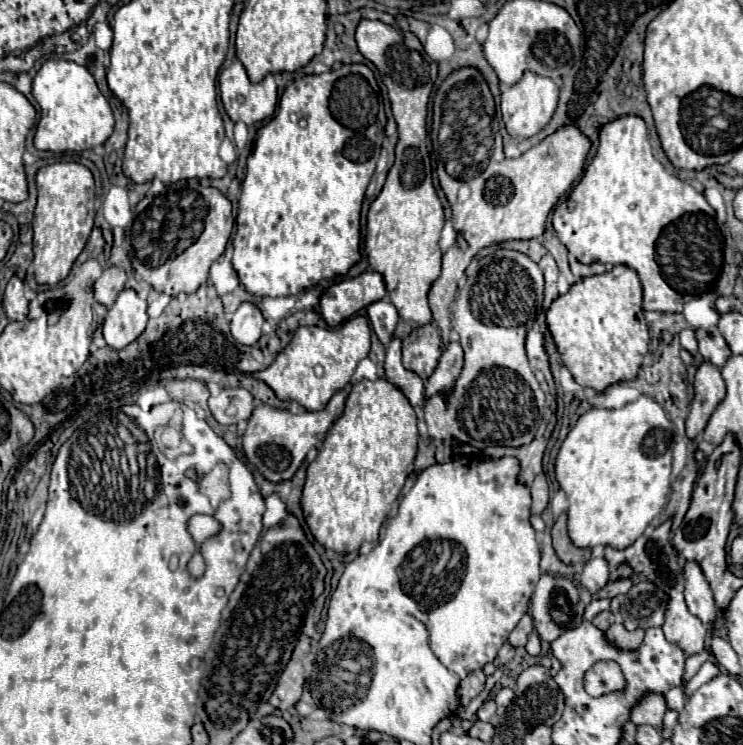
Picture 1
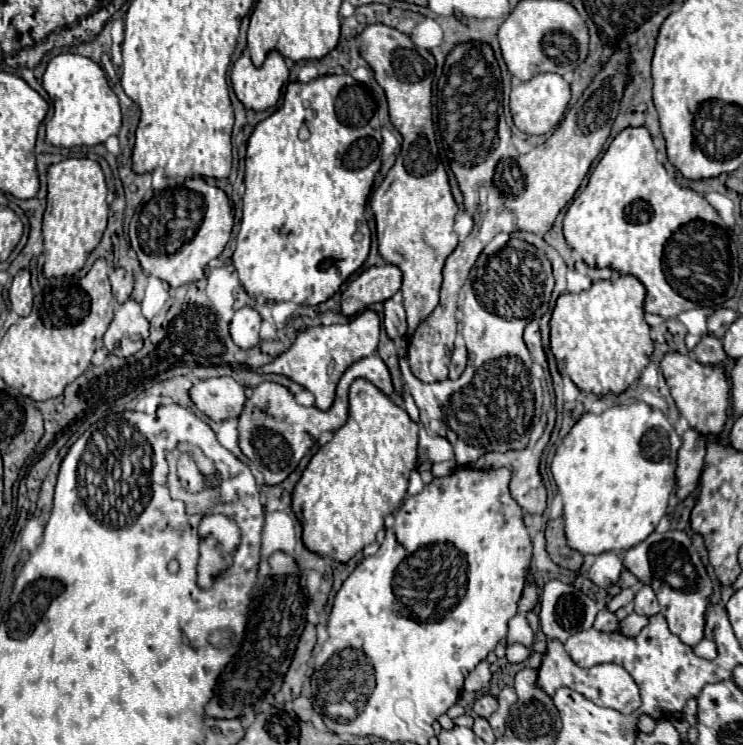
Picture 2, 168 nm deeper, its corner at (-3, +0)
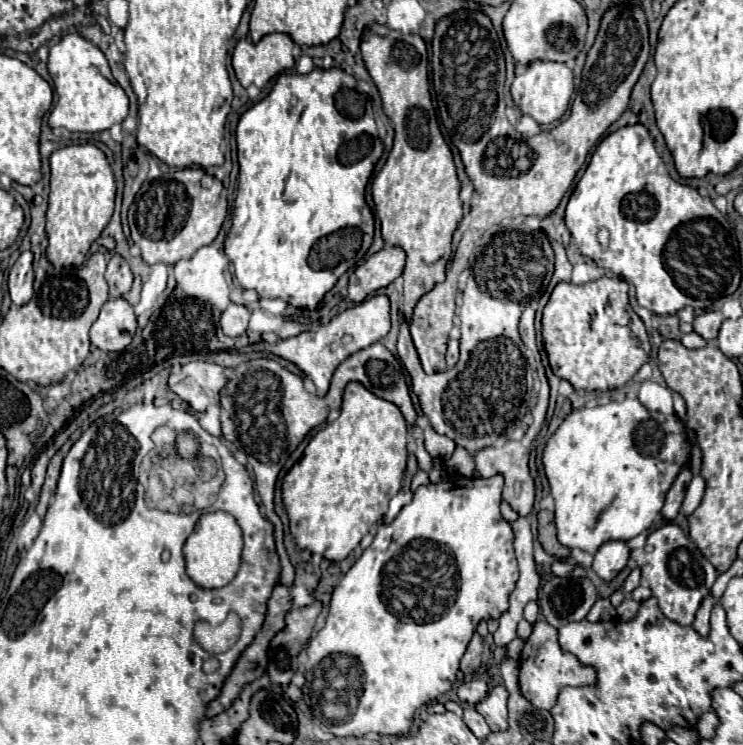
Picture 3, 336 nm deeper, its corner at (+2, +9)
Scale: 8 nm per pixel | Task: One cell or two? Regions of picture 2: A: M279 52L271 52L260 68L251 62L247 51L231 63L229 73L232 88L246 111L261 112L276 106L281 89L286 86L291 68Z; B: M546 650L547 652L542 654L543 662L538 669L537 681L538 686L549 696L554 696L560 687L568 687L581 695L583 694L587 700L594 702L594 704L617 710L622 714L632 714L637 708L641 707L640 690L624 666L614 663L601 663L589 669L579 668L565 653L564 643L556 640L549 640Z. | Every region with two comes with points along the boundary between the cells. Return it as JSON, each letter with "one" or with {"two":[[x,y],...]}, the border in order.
{"A":"one","B":"one"}

